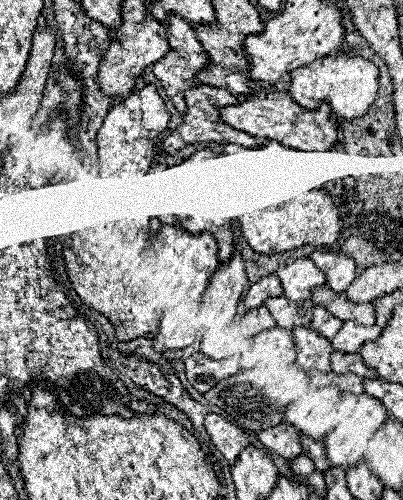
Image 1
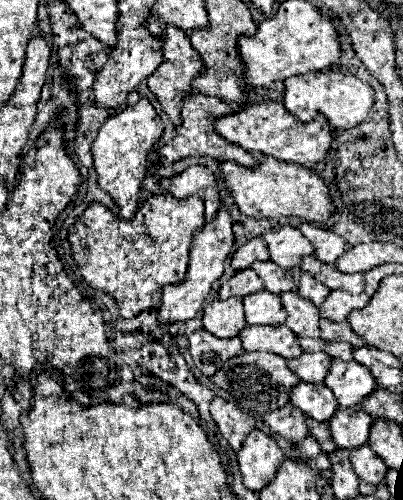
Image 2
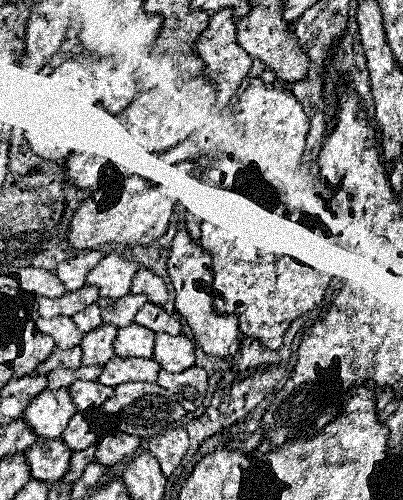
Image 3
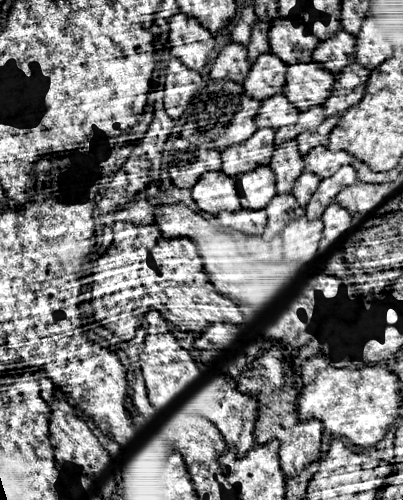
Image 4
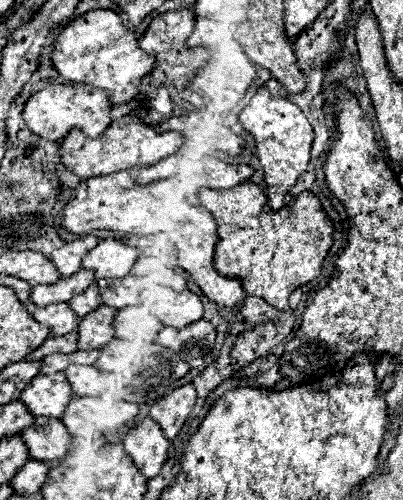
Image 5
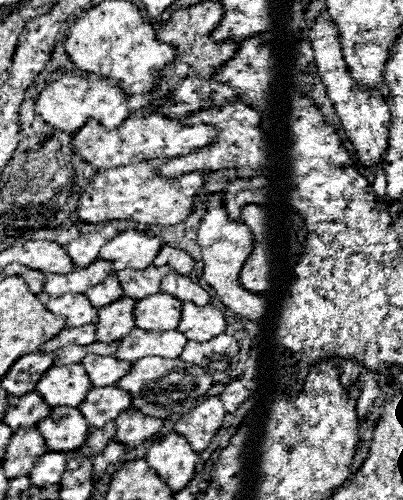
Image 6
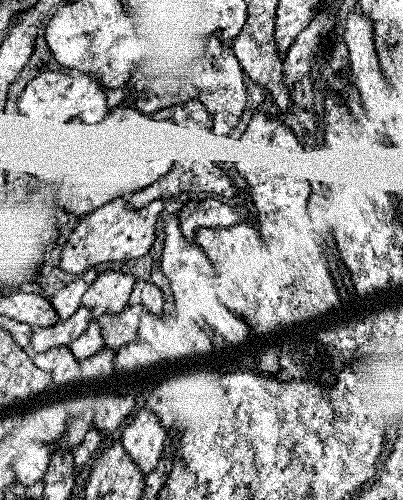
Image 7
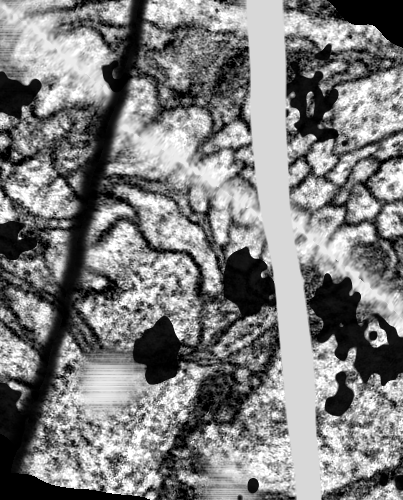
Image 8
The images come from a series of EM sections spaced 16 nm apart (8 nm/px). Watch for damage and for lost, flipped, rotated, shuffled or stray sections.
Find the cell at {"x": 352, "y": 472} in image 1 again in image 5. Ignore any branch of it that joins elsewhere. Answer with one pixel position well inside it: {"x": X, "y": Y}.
{"x": 29, "y": 481}

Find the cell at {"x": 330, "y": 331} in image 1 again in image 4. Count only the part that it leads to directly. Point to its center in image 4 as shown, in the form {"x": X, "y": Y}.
{"x": 304, "y": 185}

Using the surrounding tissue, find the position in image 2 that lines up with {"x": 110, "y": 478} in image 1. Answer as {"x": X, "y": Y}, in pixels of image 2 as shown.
{"x": 117, "y": 473}

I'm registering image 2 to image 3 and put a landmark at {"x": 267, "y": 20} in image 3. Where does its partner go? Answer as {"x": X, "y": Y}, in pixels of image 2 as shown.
{"x": 133, "y": 41}

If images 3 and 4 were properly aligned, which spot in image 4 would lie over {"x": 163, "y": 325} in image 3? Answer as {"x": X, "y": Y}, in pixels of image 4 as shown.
{"x": 236, "y": 219}

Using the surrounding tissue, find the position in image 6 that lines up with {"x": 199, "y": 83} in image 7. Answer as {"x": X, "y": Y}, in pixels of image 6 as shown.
{"x": 236, "y": 85}

